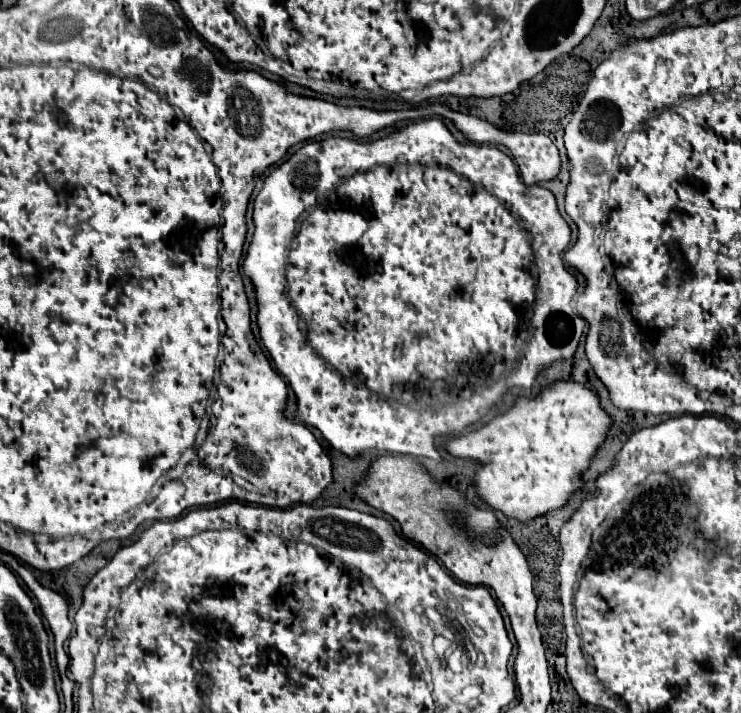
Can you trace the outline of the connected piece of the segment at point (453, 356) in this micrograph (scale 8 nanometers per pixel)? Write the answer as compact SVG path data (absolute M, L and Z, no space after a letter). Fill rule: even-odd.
M429 118L429 120L413 122L413 124L409 124L409 126L401 128L401 130L395 130L395 132L383 136L383 138L373 140L371 144L369 144L369 142L357 142L357 140L353 140L353 138L339 138L339 136L335 136L335 138L325 138L325 140L315 140L315 142L307 142L307 144L303 144L303 148L299 148L299 150L297 150L287 162L283 162L281 166L277 166L277 168L265 178L263 188L261 188L261 192L259 192L257 198L255 198L253 224L255 224L255 232L253 232L253 240L251 240L251 244L249 244L249 250L247 250L247 256L245 256L245 262L243 262L243 272L245 272L245 276L251 280L251 284L253 284L253 288L255 288L255 296L257 296L257 326L259 326L261 342L263 342L263 346L267 348L269 356L273 358L275 368L279 370L279 374L285 376L285 378L289 380L289 386L291 386L291 390L295 392L295 398L297 398L297 418L299 418L303 424L307 424L307 426L315 426L319 432L323 432L323 438L325 438L335 450L343 452L343 454L349 456L349 458L355 458L355 456L359 456L361 452L367 452L367 450L377 450L377 452L389 452L389 454L425 456L425 458L433 458L433 460L437 460L437 462L443 462L445 458L443 458L441 450L437 448L438 438L443 437L445 434L450 436L457 431L459 433L467 426L479 422L488 414L491 408L497 407L501 403L503 396L505 396L510 388L515 386L519 386L519 388L531 388L533 382L535 382L535 378L537 378L537 374L539 374L541 370L549 368L553 362L573 358L575 348L577 348L577 344L579 344L579 338L581 338L581 334L583 334L583 330L585 330L585 320L583 320L579 314L575 314L575 310L571 308L571 304L573 304L573 296L575 296L577 290L579 290L579 282L577 282L577 278L575 278L575 276L565 268L565 264L563 264L563 252L565 252L565 248L567 248L569 242L571 242L571 228L567 226L567 222L565 222L563 216L559 214L553 192L547 190L545 186L539 186L539 184L527 186L527 184L521 180L521 176L519 176L519 172L517 172L517 168L515 168L515 162L513 162L505 152L501 152L499 148L495 148L495 146L461 144L461 142L457 142L455 136L449 132L449 128L443 124L441 118ZM329 190L333 190L333 192L329 194L327 204L316 206L317 198L323 198ZM495 196L501 196L501 200L505 202L505 206L507 206L515 216L519 216L519 218L525 222L531 240L529 240L529 236L525 234L525 230L519 226L517 218L515 218L511 212L507 212L507 208L503 206L503 202L495 200ZM285 264L287 264L287 294L289 294L289 298L287 298L287 294L285 294ZM291 304L293 304L293 308L297 310L297 316L305 322L305 334L307 334L307 338L305 338L305 334L303 334L301 320L295 316L295 310L291 308ZM377 394L383 396L383 398L391 398L391 400L403 400L405 404L410 404L410 406L405 406L405 404L401 404L401 402L387 402L387 400L379 398Z

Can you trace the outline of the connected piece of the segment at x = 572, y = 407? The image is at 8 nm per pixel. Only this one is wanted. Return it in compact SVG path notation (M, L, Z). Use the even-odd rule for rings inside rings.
M557 382L555 386L541 390L535 400L519 400L511 410L493 418L481 430L471 430L461 438L453 438L447 442L447 450L457 458L475 458L483 464L475 476L475 486L477 494L489 506L505 512L507 516L529 522L535 516L561 508L575 490L585 492L581 472L589 466L597 446L605 440L609 424L611 420L597 406L597 396L591 390L575 382Z

